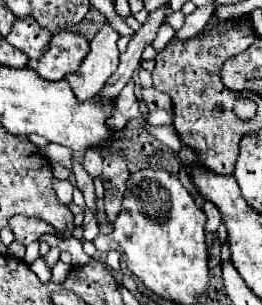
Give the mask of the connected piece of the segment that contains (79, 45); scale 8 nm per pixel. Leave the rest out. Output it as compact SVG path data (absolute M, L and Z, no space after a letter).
M60 31L52 35L50 47L38 61L28 61L28 67L34 69L46 81L60 81L68 73L76 73L82 59L88 55L88 41L72 31Z

